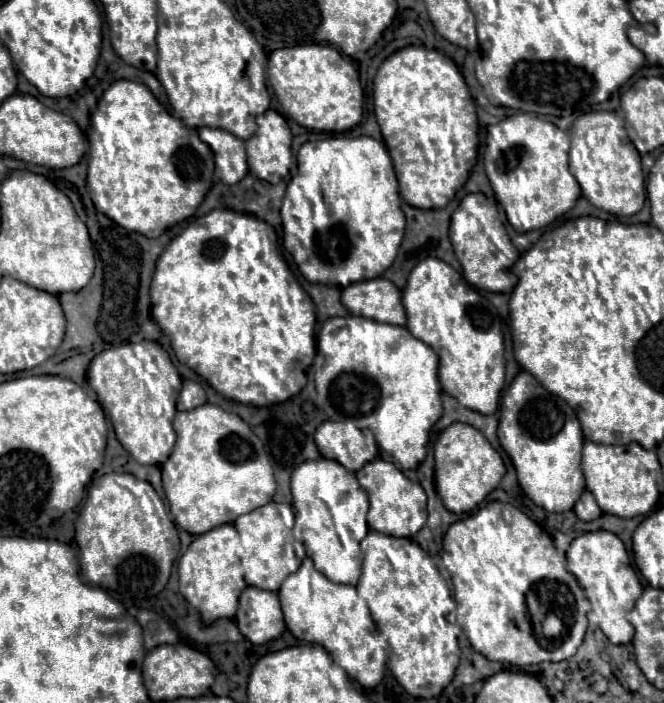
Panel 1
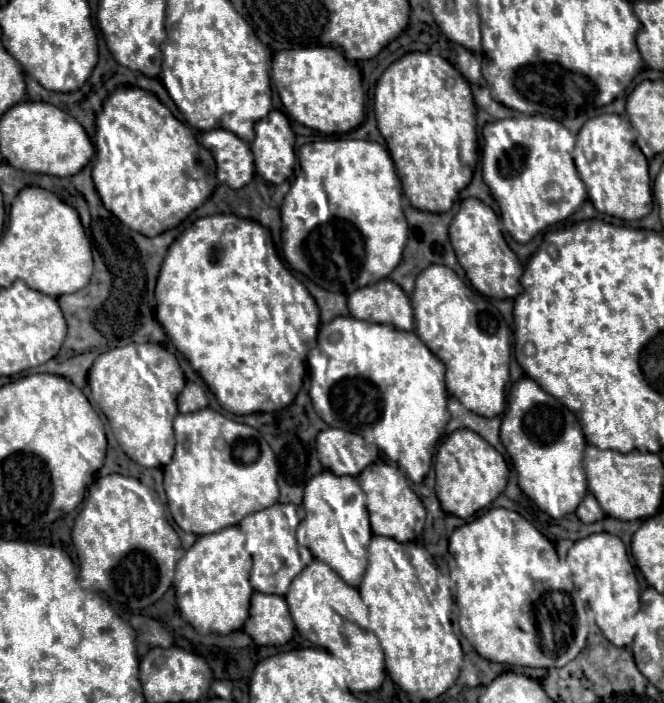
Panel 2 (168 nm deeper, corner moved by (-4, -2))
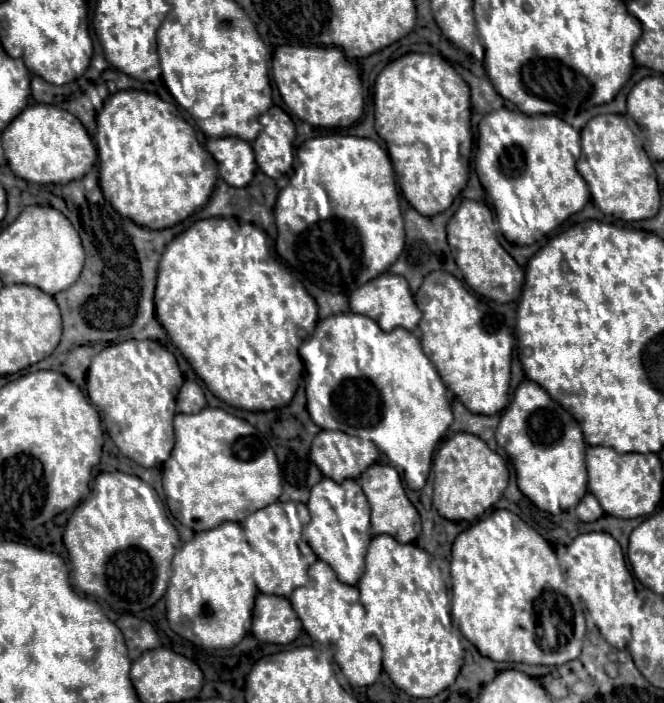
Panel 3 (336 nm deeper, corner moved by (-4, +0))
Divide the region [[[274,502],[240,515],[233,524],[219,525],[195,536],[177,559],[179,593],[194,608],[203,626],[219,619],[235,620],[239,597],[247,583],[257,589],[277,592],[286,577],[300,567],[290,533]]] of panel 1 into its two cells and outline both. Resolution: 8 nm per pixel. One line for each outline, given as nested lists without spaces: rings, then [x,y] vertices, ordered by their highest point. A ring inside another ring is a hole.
[[[272,500],[271,503],[253,509],[250,513],[240,515],[233,524],[240,538],[242,538],[244,555],[242,555],[241,561],[244,580],[248,585],[257,589],[277,592],[286,577],[298,570],[300,561],[294,555],[290,533],[288,533],[274,502]]]
[[[234,524],[219,525],[202,535],[195,536],[187,550],[176,561],[179,590],[186,602],[194,608],[203,626],[219,619],[235,620],[239,597],[246,589],[242,569],[242,538]]]

